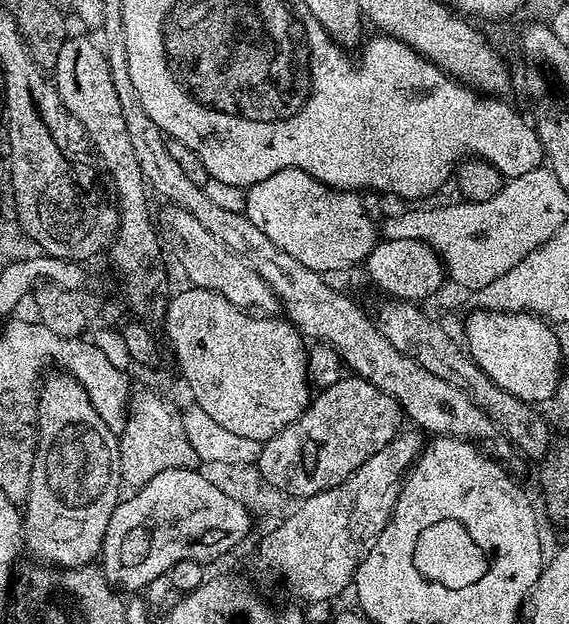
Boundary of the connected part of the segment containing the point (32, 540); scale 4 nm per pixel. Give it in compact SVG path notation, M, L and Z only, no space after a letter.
M69 373L47 374L38 393L38 448L34 450L34 472L30 478L28 497L22 517L25 550L54 569L85 567L101 556L104 533L112 517L118 491L113 479L112 443L106 440L108 428L96 413L84 388Z

